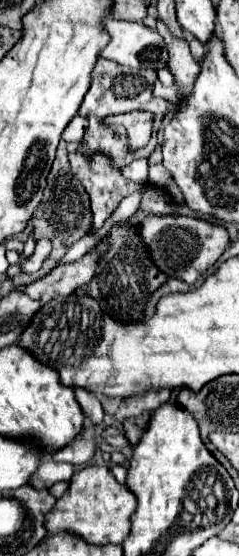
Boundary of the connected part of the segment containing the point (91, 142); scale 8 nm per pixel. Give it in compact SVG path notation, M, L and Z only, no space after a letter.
M99 59L97 61L97 67L93 71L93 83L81 103L81 109L79 109L79 115L87 117L89 121L89 127L87 127L87 133L83 137L83 147L81 147L81 153L85 157L91 157L95 153L95 149L111 149L111 141L105 137L105 131L101 127L101 119L105 115L113 115L113 113L129 113L129 111L135 111L135 109L143 109L143 111L153 111L155 113L155 129L161 129L161 121L167 113L175 111L165 99L157 99L153 95L153 85L157 81L157 73L155 71L147 71L147 77L131 77L131 75L119 75L115 77L115 63L107 61L107 59Z

